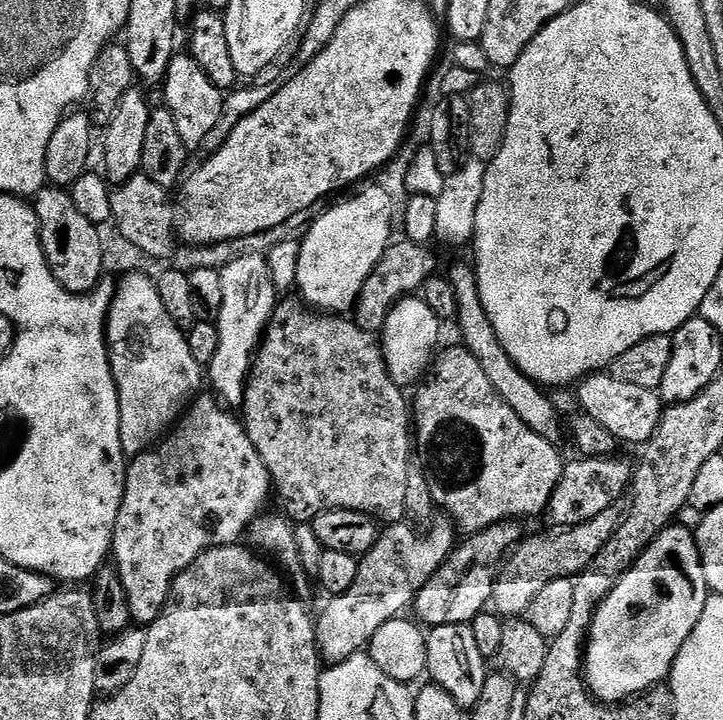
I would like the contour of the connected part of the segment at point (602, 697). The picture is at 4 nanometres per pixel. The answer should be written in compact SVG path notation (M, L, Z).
M668 526L660 532L655 540L649 545L643 553L629 566L628 570L624 572L621 576L617 577L615 584L612 585L612 590L609 592L608 596L605 597L603 601L597 606L596 612L592 618L592 624L589 626L586 647L583 650L583 671L582 679L587 687L588 692L600 701L602 704L619 704L621 701L626 701L634 696L638 696L641 693L647 692L648 689L652 689L656 685L663 685L665 681L669 679L670 673L672 671L672 663L674 658L678 654L678 650L682 648L686 642L686 638L690 636L692 630L698 618L700 617L700 609L702 607L701 597L696 597L696 588L694 585L688 581L688 576L679 568L678 565L672 561L672 547L675 546L679 540L689 539L690 532L684 528L672 528L673 526Z

